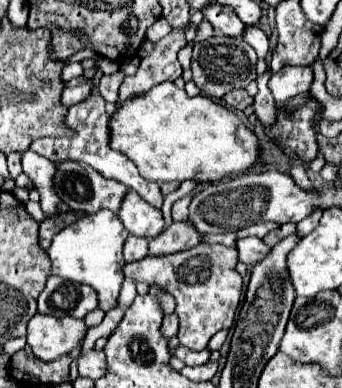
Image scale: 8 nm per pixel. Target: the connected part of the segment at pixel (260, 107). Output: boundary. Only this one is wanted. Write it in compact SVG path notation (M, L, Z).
M267 70L265 74L257 76L257 84L259 84L259 94L255 96L255 114L257 118L261 120L261 124L265 128L273 128L275 126L275 120L277 120L277 108L275 108L275 100L267 88L267 82L271 78L271 72Z

